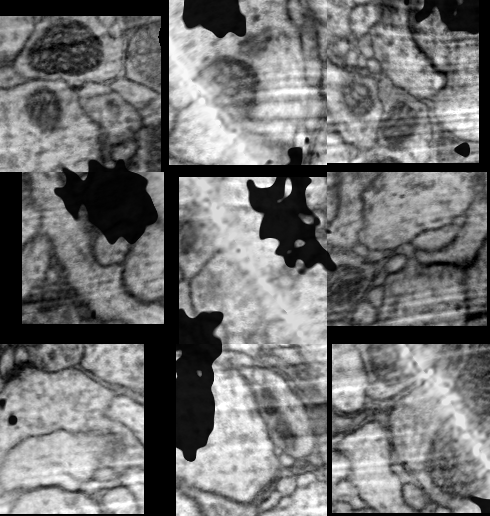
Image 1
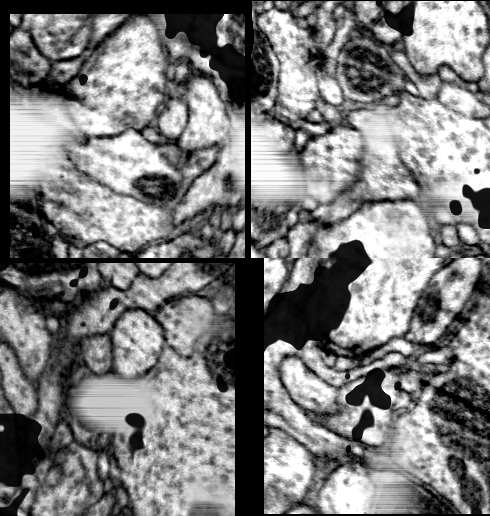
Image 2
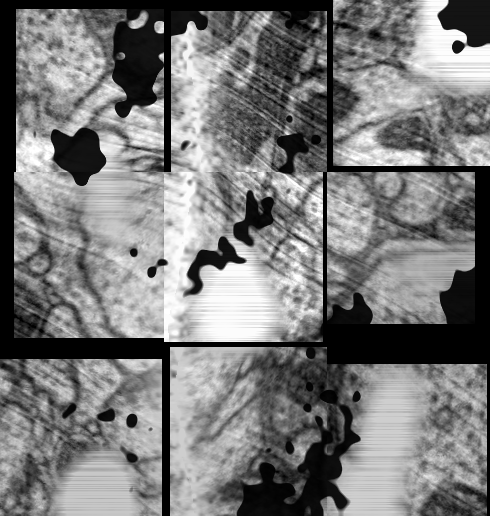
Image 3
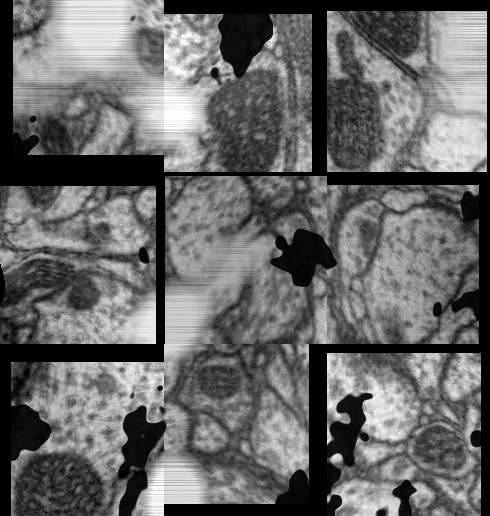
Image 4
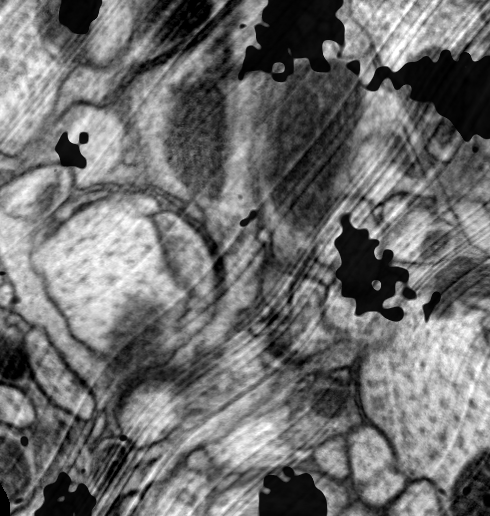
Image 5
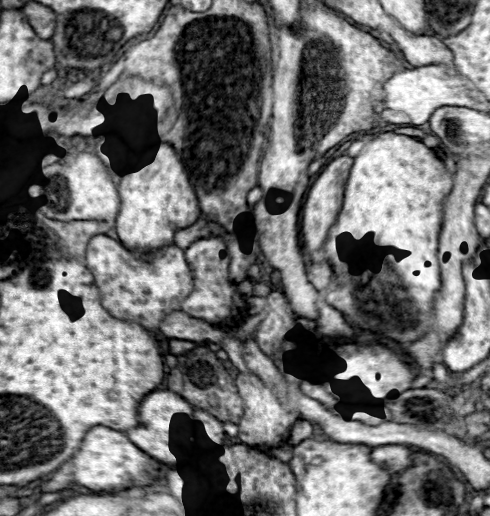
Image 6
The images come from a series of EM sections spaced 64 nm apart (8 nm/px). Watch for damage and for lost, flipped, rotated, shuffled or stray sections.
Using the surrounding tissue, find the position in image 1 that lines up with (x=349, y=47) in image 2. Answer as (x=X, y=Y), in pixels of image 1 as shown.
(x=328, y=302)

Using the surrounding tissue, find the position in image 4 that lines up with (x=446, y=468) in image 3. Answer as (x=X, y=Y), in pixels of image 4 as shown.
(x=86, y=435)

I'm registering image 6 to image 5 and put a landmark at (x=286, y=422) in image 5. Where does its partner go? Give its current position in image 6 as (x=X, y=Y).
(x=240, y=395)

